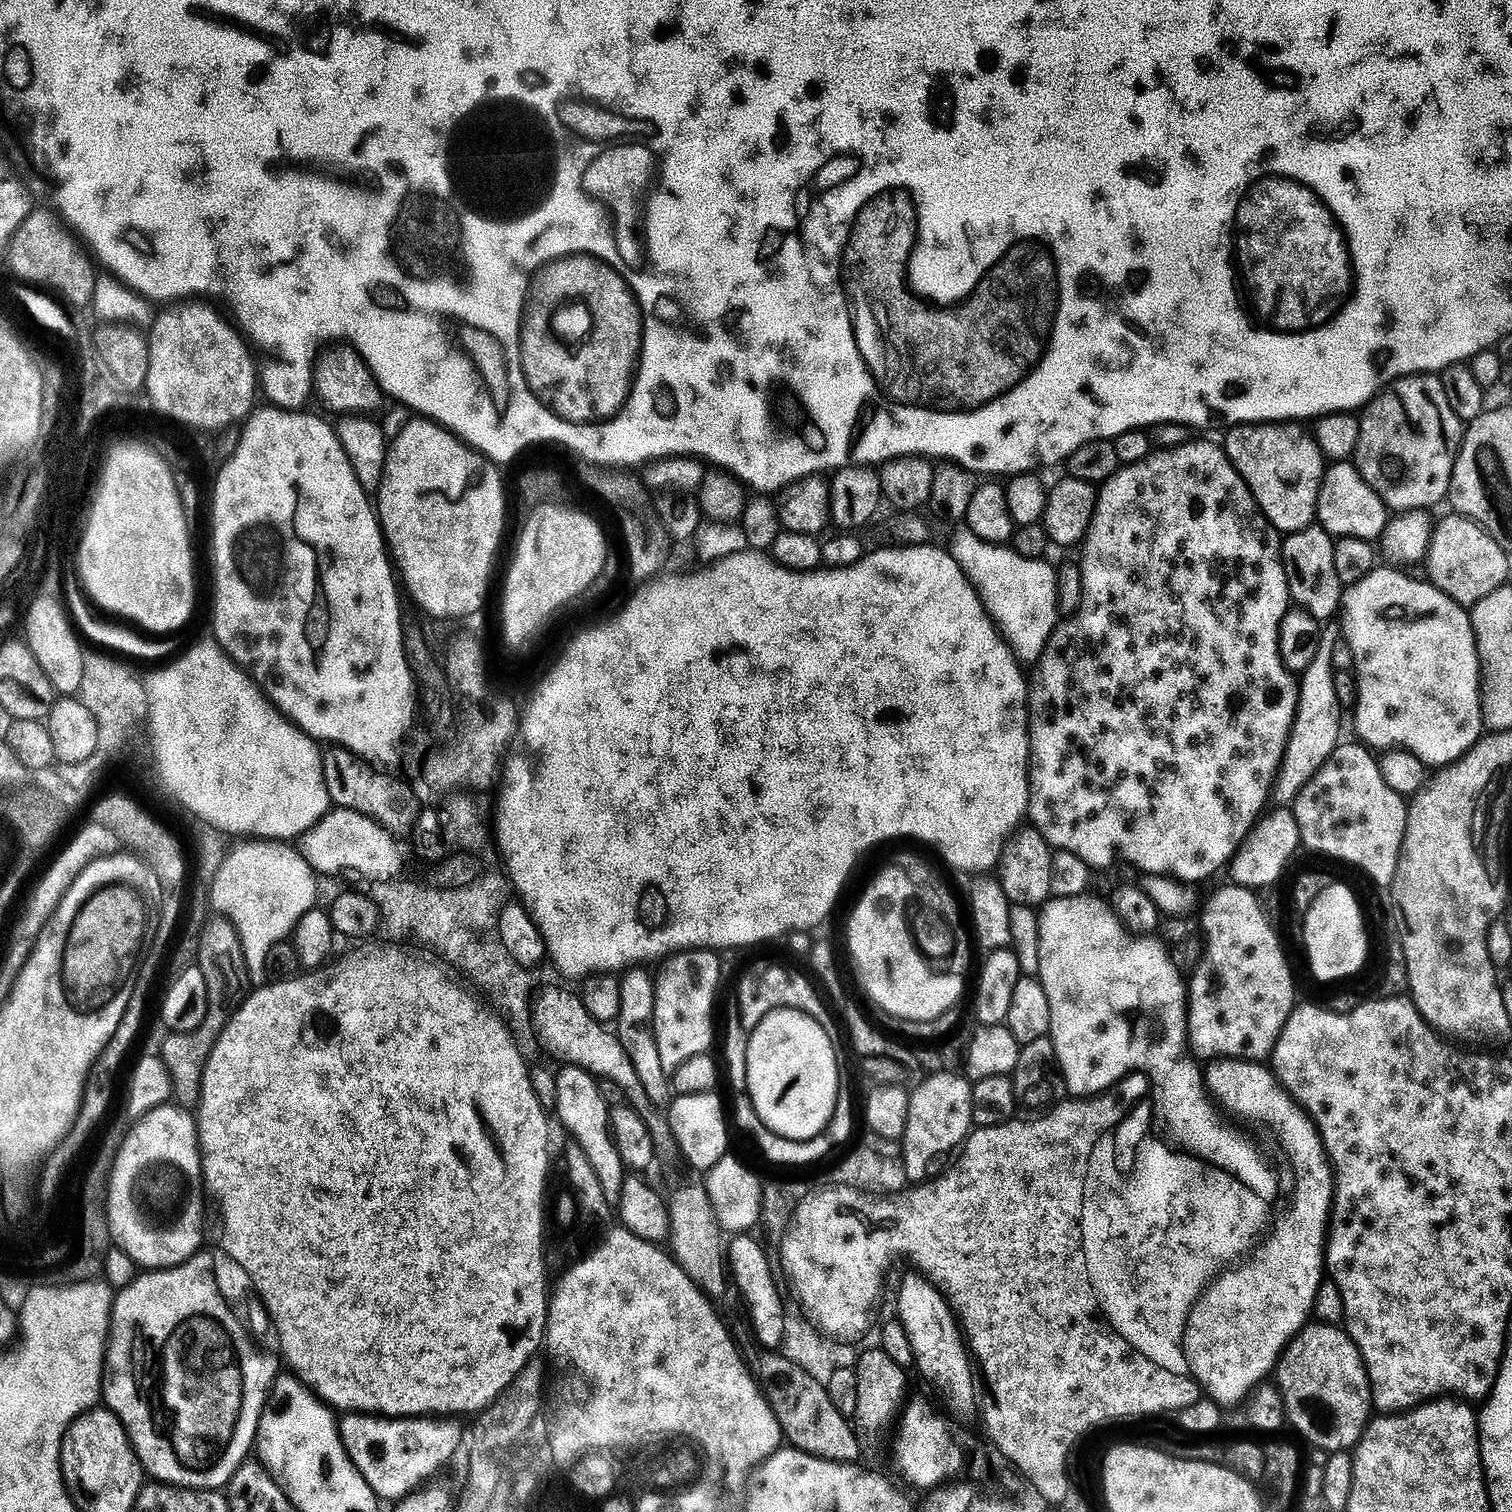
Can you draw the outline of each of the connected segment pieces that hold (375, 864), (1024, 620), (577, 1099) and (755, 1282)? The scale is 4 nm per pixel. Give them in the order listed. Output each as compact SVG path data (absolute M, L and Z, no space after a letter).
M334 808L296 842L300 856L317 875L338 874L346 870L360 872L369 883L395 879L402 868L399 841L380 824L357 811Z
M967 526L953 528L956 529L952 532L950 545L952 556L980 596L985 612L992 617L1017 661L1024 666L1034 666L1058 623L1056 568L1044 560L1019 556L1011 552L1011 547L982 542L982 538Z
M564 1066L559 1069L556 1082L557 1110L555 1115L564 1123L565 1130L570 1134L569 1137L576 1141L586 1154L590 1166L598 1176L598 1181L601 1182L601 1188L608 1203L612 1206L619 1205L624 1193L626 1169L616 1149L616 1141L612 1139L610 1106L604 1100L601 1081L581 1068Z
M752 1234L737 1235L735 1237L735 1239L733 1239L733 1240L736 1240L736 1241L734 1241L733 1244L730 1245L730 1246L727 1245L727 1248L726 1248L726 1264L727 1264L727 1267L730 1269L731 1279L734 1281L734 1284L735 1284L734 1279L736 1279L736 1284L737 1284L738 1287L740 1287L740 1292L741 1292L742 1295L744 1295L745 1302L748 1303L748 1312L749 1312L750 1315L752 1315L752 1328L753 1328L754 1331L756 1331L757 1338L755 1337L755 1339L758 1341L759 1346L762 1347L762 1348L765 1348L765 1349L776 1350L776 1349L779 1349L781 1347L781 1345L783 1345L784 1335L786 1334L786 1322L784 1321L784 1313L786 1311L786 1305L784 1305L783 1298L780 1297L780 1288L779 1288L778 1285L776 1285L776 1276L775 1276L774 1273L772 1273L772 1264L771 1264L770 1261L768 1261L767 1254L764 1253L765 1245L763 1243L761 1243L762 1245L760 1245L759 1242L756 1241L754 1237L755 1237L755 1235L752 1235Z

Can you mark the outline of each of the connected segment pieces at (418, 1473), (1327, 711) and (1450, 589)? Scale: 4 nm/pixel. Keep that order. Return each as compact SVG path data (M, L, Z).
M356 1414L351 1417L348 1428L352 1431L346 1440L357 1470L371 1482L377 1497L385 1501L399 1502L414 1493L460 1448L460 1428L448 1418L381 1418L376 1414Z
M1325 631L1320 641L1320 649L1314 662L1299 677L1300 701L1296 707L1296 721L1292 727L1292 737L1288 740L1288 750L1280 774L1274 785L1274 800L1280 806L1288 806L1296 799L1296 795L1304 788L1312 775L1324 765L1341 743L1340 736L1340 700L1336 697L1337 673L1333 671L1333 643L1338 639L1337 633Z
M1459 514L1451 515L1435 525L1426 557L1427 579L1457 604L1471 606L1509 583L1509 553L1479 524Z

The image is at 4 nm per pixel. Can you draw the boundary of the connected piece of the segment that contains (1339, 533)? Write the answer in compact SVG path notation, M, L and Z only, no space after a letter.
M1336 462L1325 471L1318 494L1316 520L1319 527L1326 529L1333 538L1349 536L1373 542L1379 541L1389 519L1389 508L1382 502L1380 495L1364 481L1355 463Z

